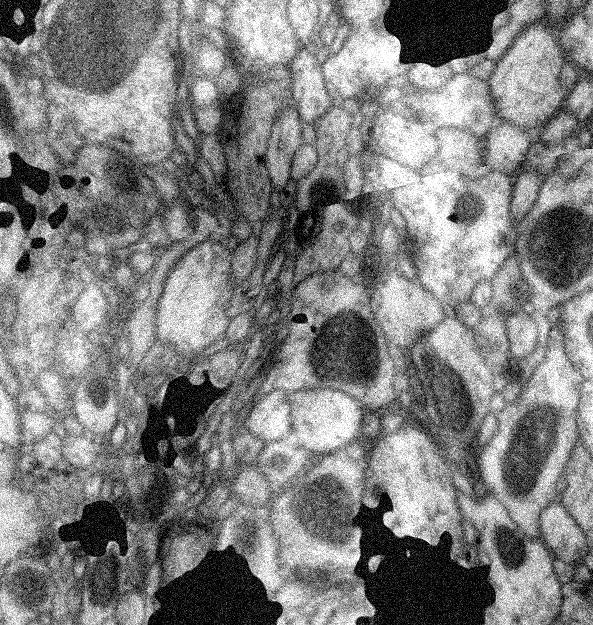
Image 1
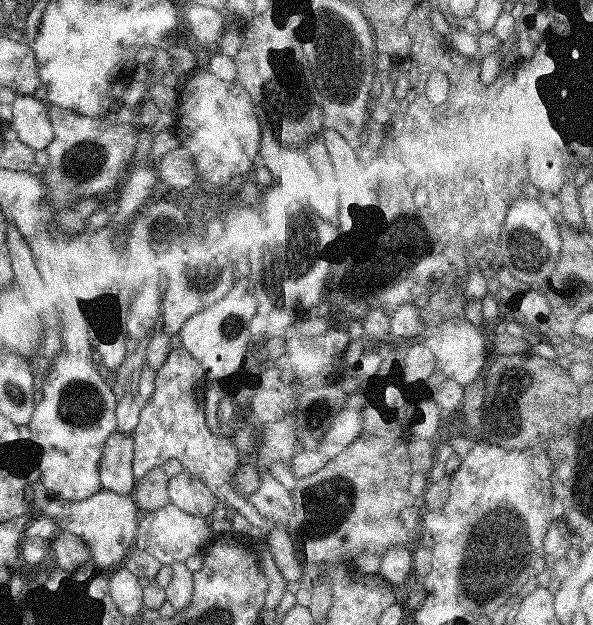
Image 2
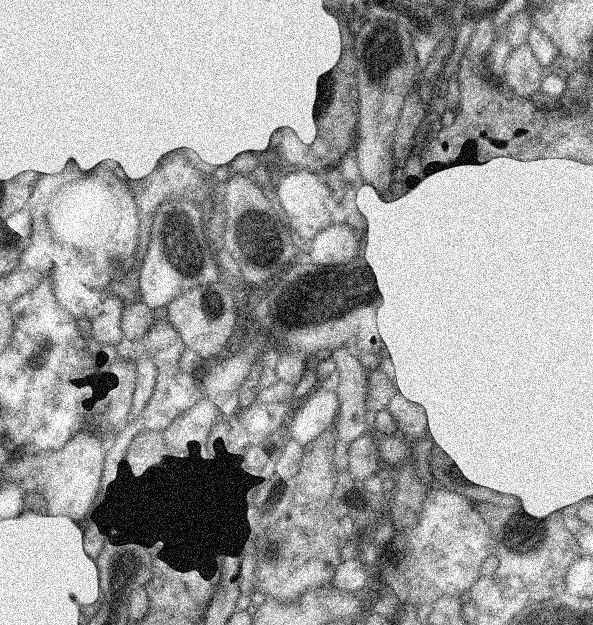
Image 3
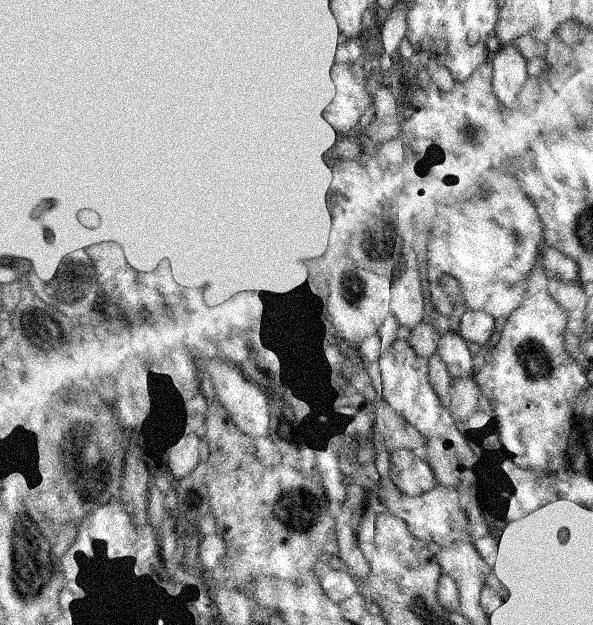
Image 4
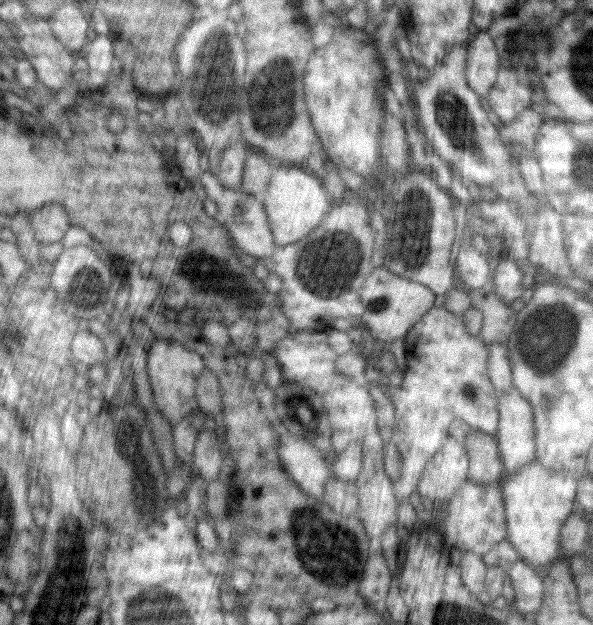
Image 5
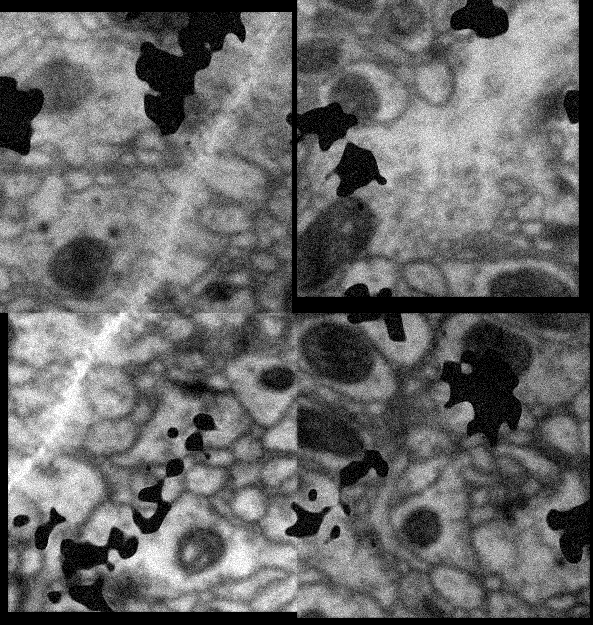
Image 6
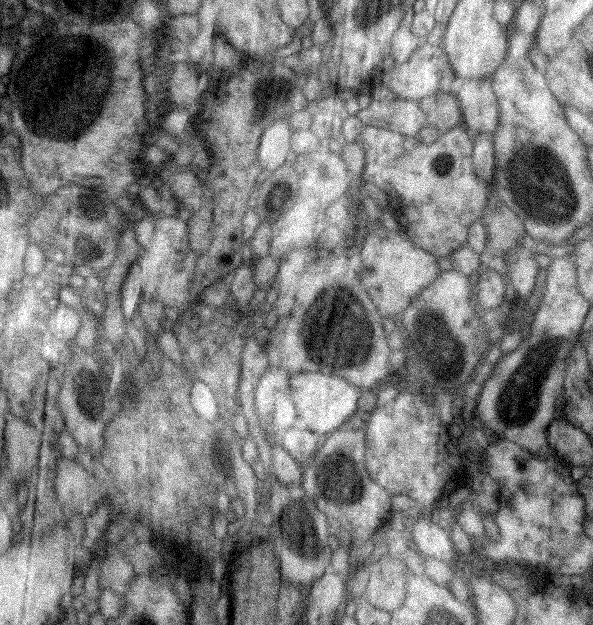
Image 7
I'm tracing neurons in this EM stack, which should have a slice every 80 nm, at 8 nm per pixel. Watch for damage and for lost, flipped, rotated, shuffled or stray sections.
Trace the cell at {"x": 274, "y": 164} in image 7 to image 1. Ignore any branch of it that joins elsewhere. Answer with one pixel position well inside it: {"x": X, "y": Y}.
{"x": 285, "y": 137}

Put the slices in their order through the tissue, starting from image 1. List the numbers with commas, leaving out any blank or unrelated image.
1, 7, 5, 2, 6, 4, 3

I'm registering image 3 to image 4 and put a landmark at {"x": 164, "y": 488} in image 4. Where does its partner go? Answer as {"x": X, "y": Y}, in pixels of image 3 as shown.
{"x": 378, "y": 481}

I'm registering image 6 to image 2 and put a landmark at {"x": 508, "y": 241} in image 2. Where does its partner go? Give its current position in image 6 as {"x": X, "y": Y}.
{"x": 363, "y": 121}

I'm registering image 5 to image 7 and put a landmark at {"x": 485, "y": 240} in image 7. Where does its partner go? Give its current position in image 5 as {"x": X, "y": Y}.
{"x": 481, "y": 309}

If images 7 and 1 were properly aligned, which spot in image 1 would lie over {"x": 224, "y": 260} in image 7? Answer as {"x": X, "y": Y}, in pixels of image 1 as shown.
{"x": 253, "y": 287}

